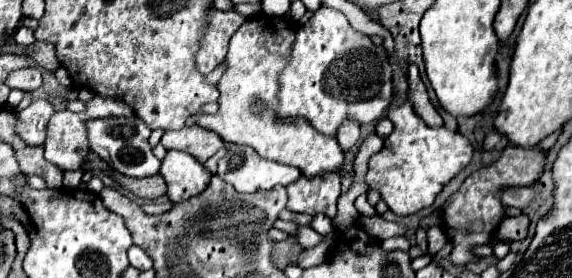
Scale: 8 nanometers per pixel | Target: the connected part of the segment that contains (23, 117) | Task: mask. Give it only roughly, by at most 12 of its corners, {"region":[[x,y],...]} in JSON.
{"region":[[34,100],[16,114],[20,138],[42,146],[54,106]]}

